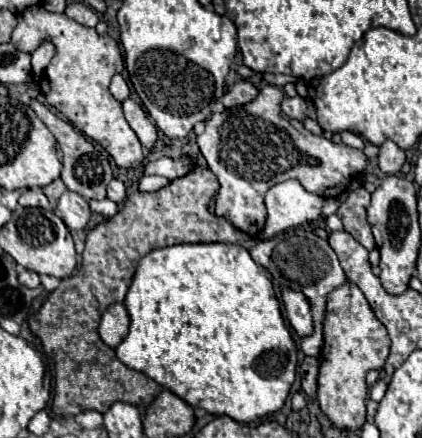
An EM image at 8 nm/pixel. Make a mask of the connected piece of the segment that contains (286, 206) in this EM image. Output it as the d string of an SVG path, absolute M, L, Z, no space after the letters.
M288 179L272 185L266 191L264 201L266 201L268 217L260 237L268 239L280 231L298 227L302 223L318 221L326 197L306 191L296 179Z

